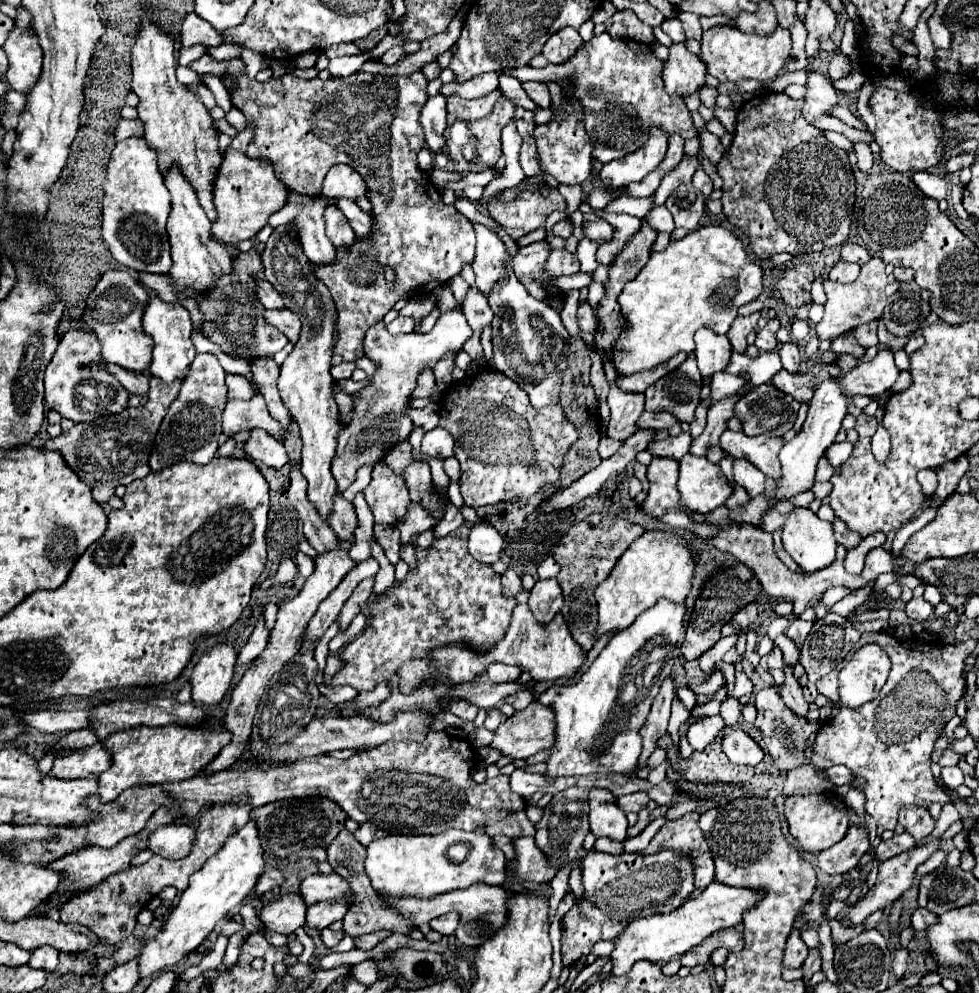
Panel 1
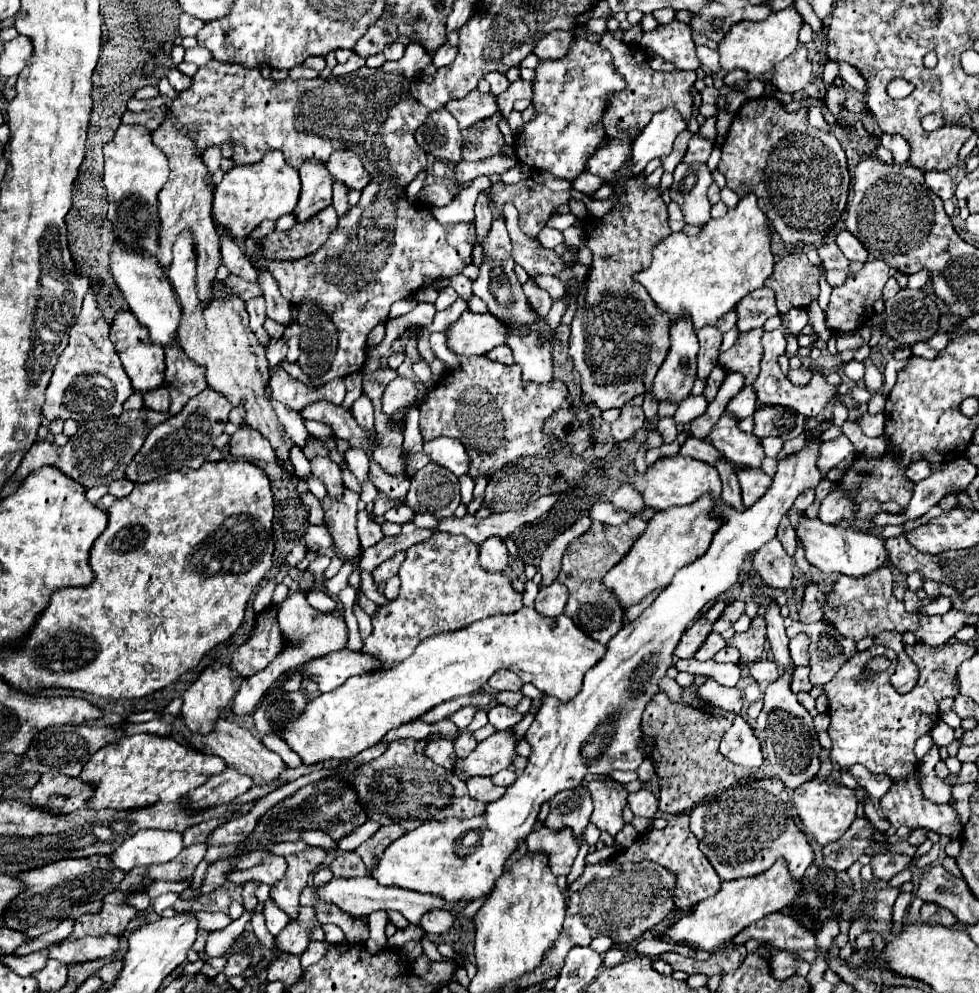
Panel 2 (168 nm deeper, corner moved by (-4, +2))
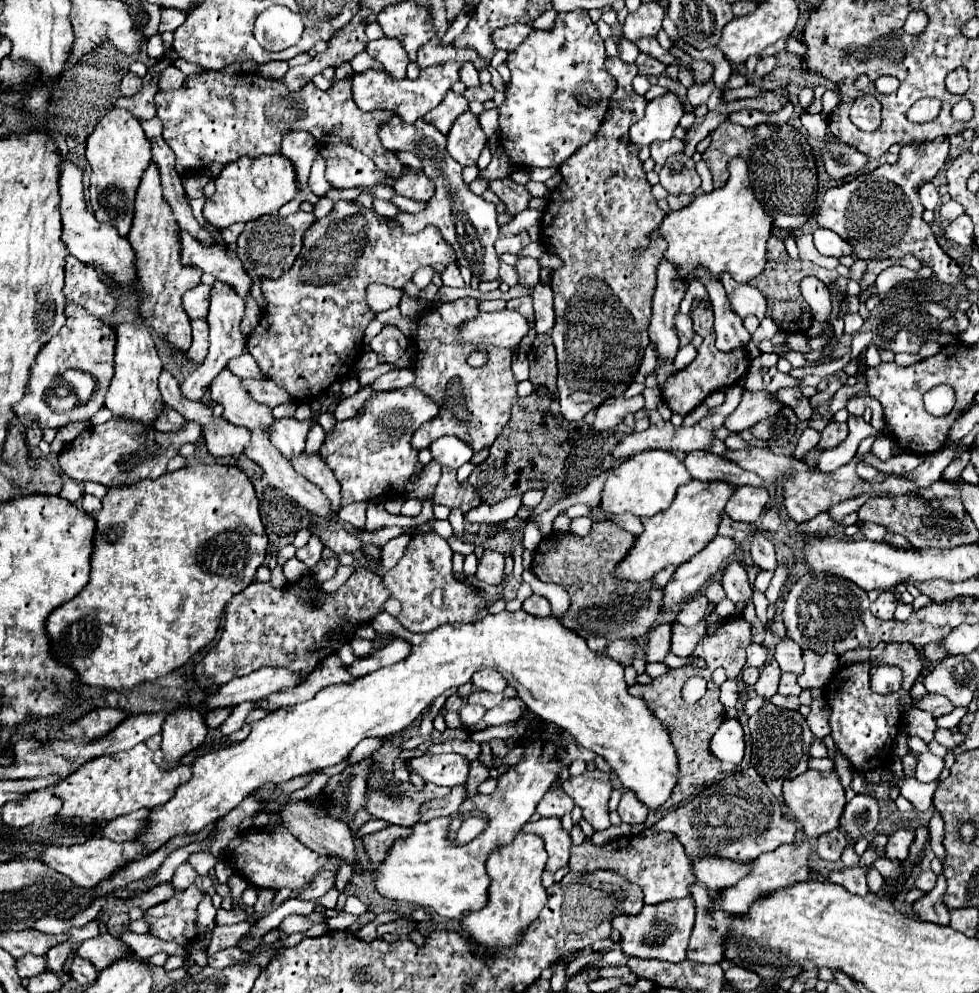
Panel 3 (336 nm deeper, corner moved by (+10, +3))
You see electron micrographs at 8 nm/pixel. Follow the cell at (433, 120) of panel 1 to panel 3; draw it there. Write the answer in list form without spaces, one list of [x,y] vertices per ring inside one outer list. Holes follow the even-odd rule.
[[[394,115],[380,125],[378,133],[382,145],[386,149],[412,151],[422,161],[422,171],[428,179],[434,181],[434,195],[426,203],[426,209],[420,213],[404,213],[400,211],[394,221],[400,223],[404,233],[418,233],[426,225],[434,225],[440,229],[442,237],[452,245],[456,253],[456,261],[462,267],[468,267],[474,277],[480,281],[498,279],[498,257],[494,251],[494,241],[498,239],[498,223],[496,223],[496,205],[484,201],[474,195],[468,185],[462,181],[462,165],[458,165],[446,151],[446,137],[434,129],[434,125],[418,119],[416,123],[406,123]]]

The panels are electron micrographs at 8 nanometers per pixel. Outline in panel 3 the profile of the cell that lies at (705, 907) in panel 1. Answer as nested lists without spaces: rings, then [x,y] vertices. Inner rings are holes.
[[[794,841],[794,843],[786,843],[786,845],[780,845],[778,849],[770,851],[770,853],[762,853],[752,865],[752,871],[750,875],[746,875],[742,881],[738,881],[738,885],[734,887],[728,887],[724,889],[722,893],[718,893],[714,899],[714,905],[722,911],[726,911],[728,915],[740,915],[740,913],[746,913],[752,905],[752,901],[760,899],[764,893],[770,893],[774,889],[782,889],[782,887],[790,887],[794,883],[800,883],[800,881],[806,881],[808,879],[808,873],[810,873],[810,865],[808,865],[808,859],[812,855],[812,845],[808,841]]]

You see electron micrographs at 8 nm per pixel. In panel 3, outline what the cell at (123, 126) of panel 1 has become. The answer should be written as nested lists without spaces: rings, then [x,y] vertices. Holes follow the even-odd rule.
[[[154,73],[152,81],[148,85],[144,85],[140,89],[140,93],[136,93],[132,97],[120,97],[116,101],[116,107],[130,109],[136,119],[150,119],[150,117],[154,117],[156,115],[154,95],[158,93],[158,77],[160,77],[160,73]]]

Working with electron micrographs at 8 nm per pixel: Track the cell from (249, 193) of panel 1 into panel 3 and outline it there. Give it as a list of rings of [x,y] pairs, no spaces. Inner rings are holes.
[[[282,153],[264,155],[258,159],[240,157],[232,165],[226,165],[222,173],[216,177],[216,193],[210,199],[206,199],[204,217],[216,229],[224,229],[240,221],[248,223],[262,215],[276,213],[282,205],[292,201],[296,193],[296,169],[292,161]]]

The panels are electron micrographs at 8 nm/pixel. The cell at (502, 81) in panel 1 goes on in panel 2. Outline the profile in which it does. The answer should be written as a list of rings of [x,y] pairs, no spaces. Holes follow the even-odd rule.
[[[490,72],[490,74],[486,74],[484,76],[488,82],[490,82],[490,92],[494,94],[494,96],[500,96],[508,86],[510,86],[510,80],[506,78],[506,74],[500,74],[500,72]]]

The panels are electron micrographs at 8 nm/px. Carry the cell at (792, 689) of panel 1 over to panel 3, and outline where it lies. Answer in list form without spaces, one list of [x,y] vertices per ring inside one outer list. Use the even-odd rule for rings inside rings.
[[[730,561],[730,565],[726,565],[726,569],[722,571],[722,587],[726,591],[726,597],[734,603],[748,603],[752,599],[752,589],[748,585],[746,571],[738,561]]]

